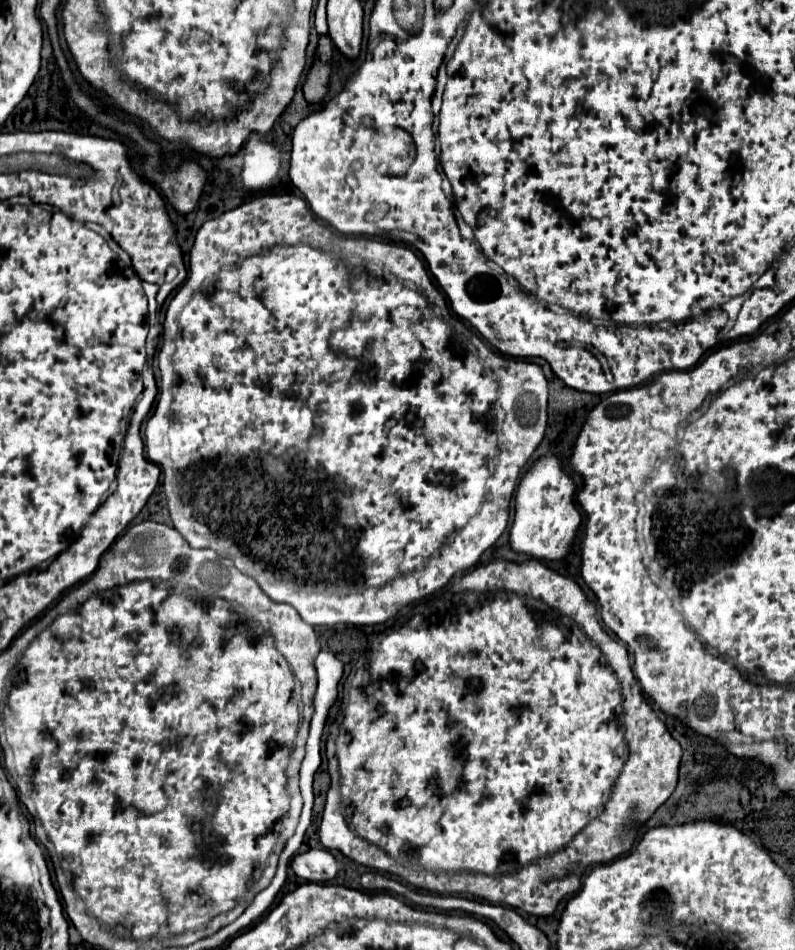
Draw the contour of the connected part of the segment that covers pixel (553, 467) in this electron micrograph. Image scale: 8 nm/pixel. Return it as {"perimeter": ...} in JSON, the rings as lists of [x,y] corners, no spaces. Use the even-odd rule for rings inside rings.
{"perimeter":[[[558,456],[540,458],[522,478],[515,494],[515,517],[510,528],[510,546],[516,553],[528,554],[540,560],[560,560],[570,552],[574,534],[582,516],[574,504],[576,486],[562,468]],[[556,542],[560,544],[560,558],[556,558]]]}

